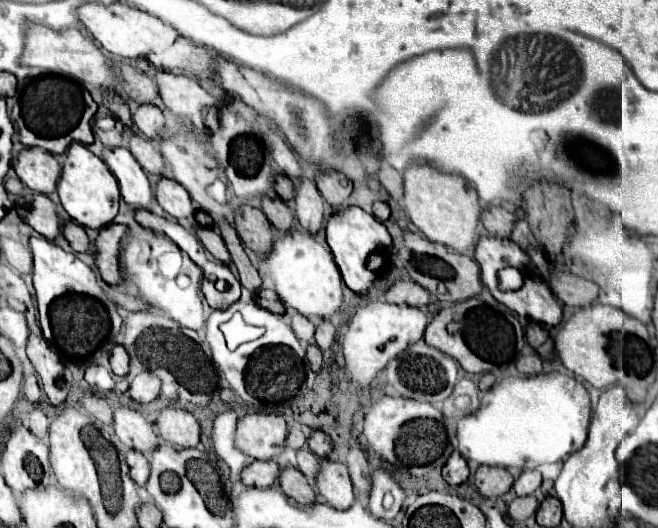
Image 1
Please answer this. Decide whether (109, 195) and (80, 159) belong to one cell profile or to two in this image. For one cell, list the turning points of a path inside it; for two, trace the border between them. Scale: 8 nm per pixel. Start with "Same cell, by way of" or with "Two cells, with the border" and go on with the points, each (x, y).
Same cell, by way of (93, 175)

